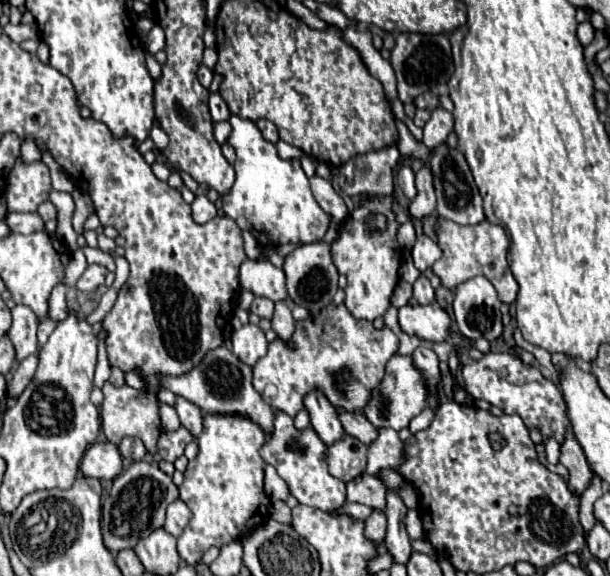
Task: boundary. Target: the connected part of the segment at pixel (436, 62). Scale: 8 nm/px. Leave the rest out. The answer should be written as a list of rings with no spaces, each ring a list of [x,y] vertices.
[[[396,34],[396,46],[392,50],[392,68],[396,72],[398,80],[398,98],[406,102],[414,102],[416,96],[434,90],[440,84],[446,84],[450,76],[454,74],[454,64],[452,64],[452,50],[450,50],[450,40],[446,34],[436,34],[436,36],[426,36],[426,34]]]

